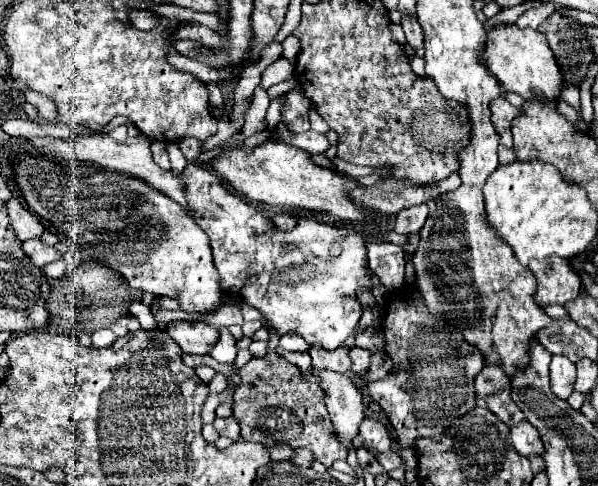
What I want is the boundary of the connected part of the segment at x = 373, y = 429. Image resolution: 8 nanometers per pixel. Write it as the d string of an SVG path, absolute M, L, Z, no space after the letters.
M365 418L361 422L361 428L359 428L359 434L363 436L363 442L367 446L369 452L387 452L391 448L391 436L389 436L389 430L379 422L379 420L373 420L373 418Z

